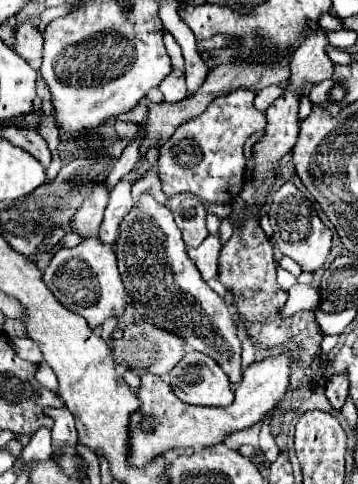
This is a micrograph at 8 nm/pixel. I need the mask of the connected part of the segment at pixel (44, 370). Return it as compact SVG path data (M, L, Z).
M40 364L38 370L36 370L36 378L40 384L44 384L48 390L58 390L58 380L56 380L56 374L46 366L46 364Z

